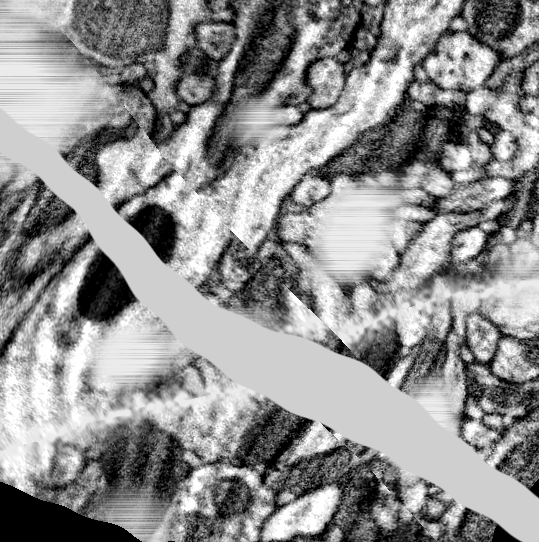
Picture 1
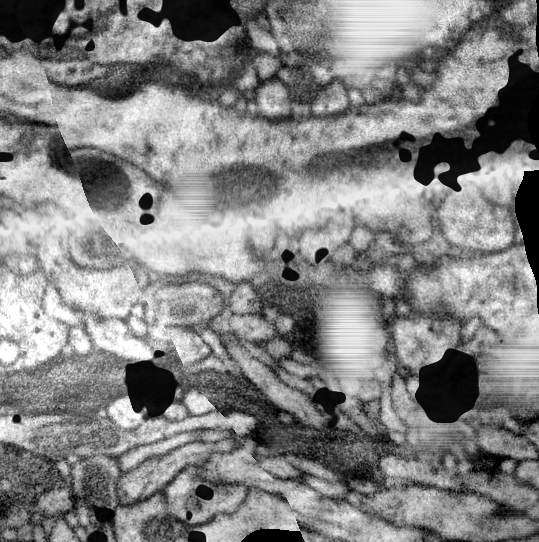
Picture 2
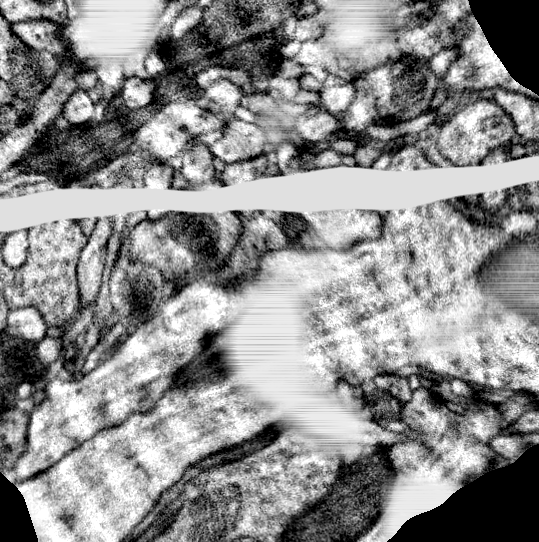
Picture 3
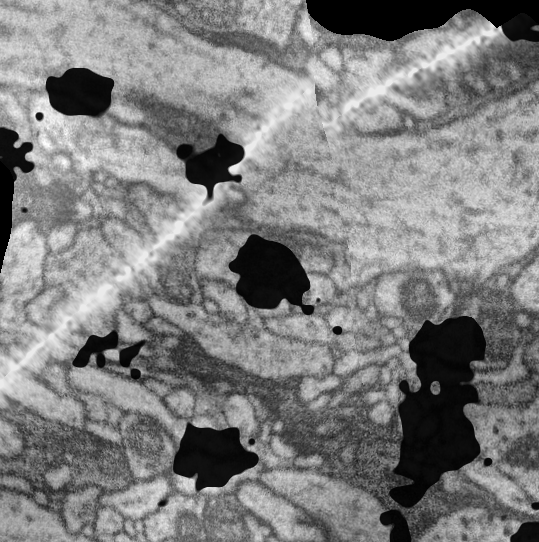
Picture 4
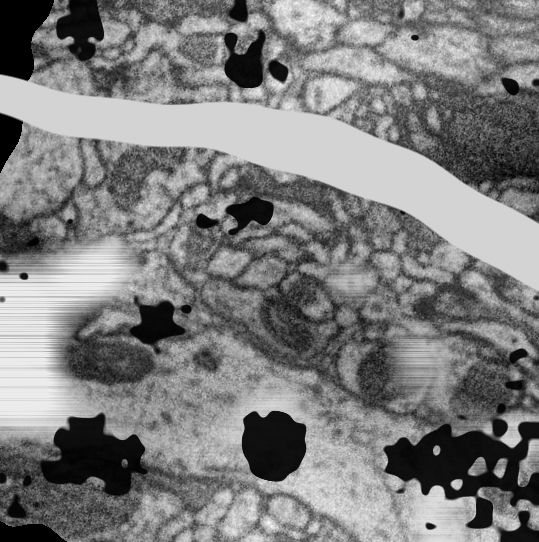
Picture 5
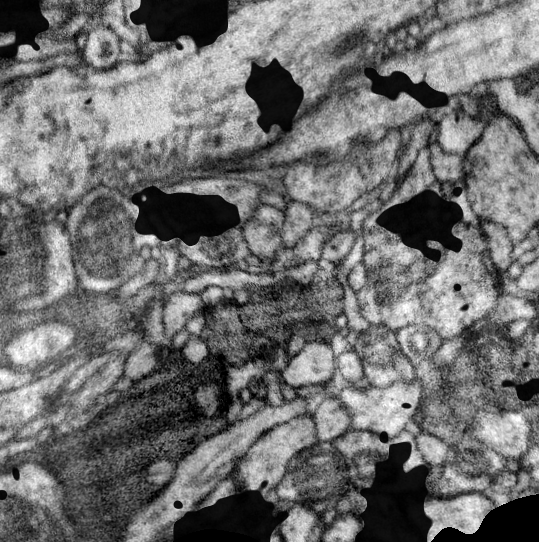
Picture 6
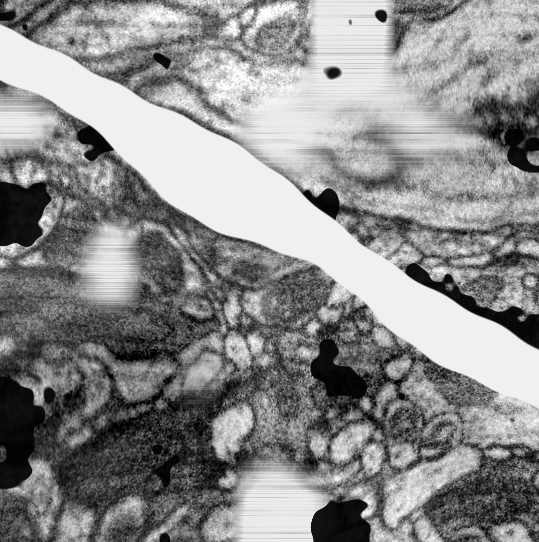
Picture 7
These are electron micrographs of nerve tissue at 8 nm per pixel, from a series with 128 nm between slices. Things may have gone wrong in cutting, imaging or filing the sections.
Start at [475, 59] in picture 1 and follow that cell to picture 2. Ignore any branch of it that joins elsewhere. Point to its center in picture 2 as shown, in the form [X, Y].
[424, 347]

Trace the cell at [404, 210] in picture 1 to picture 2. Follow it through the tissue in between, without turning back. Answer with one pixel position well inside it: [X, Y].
[190, 305]

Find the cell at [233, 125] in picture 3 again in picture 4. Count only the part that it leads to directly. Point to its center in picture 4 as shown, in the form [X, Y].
[340, 320]

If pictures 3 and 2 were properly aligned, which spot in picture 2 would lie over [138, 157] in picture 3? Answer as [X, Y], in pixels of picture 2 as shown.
[156, 343]

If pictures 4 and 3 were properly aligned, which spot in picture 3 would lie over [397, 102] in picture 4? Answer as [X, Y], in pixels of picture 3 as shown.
[412, 406]

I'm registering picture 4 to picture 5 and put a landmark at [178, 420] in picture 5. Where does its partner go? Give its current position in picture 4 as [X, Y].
[246, 101]

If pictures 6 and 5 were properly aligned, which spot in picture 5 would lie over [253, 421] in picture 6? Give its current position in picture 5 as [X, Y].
[403, 85]

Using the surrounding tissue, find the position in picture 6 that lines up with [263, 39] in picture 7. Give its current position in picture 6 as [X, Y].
[105, 52]

